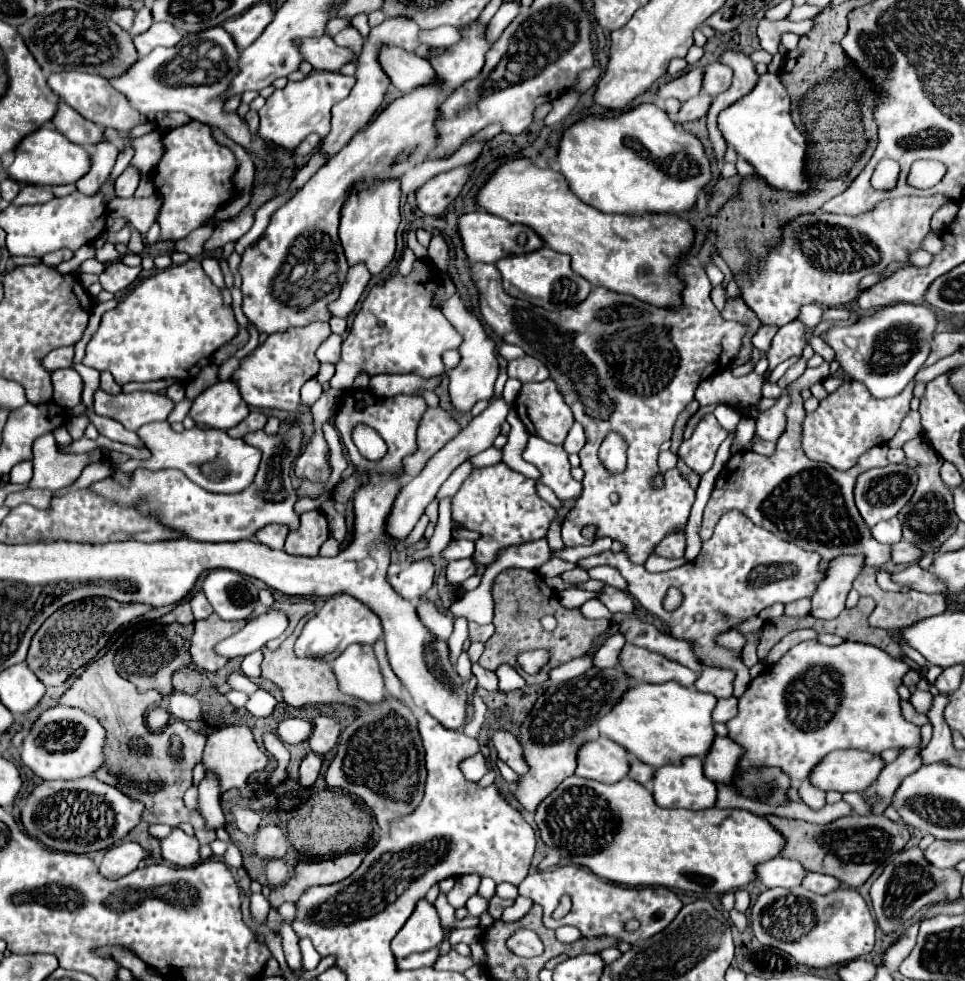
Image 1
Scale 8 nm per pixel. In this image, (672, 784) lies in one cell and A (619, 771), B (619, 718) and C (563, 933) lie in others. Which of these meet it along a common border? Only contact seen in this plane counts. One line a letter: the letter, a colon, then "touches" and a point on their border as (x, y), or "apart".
A: apart
B: touches (681, 762)
C: apart

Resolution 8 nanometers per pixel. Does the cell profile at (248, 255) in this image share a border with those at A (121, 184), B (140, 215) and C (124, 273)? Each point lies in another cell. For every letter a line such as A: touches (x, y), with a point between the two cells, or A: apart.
A: apart
B: apart
C: apart

